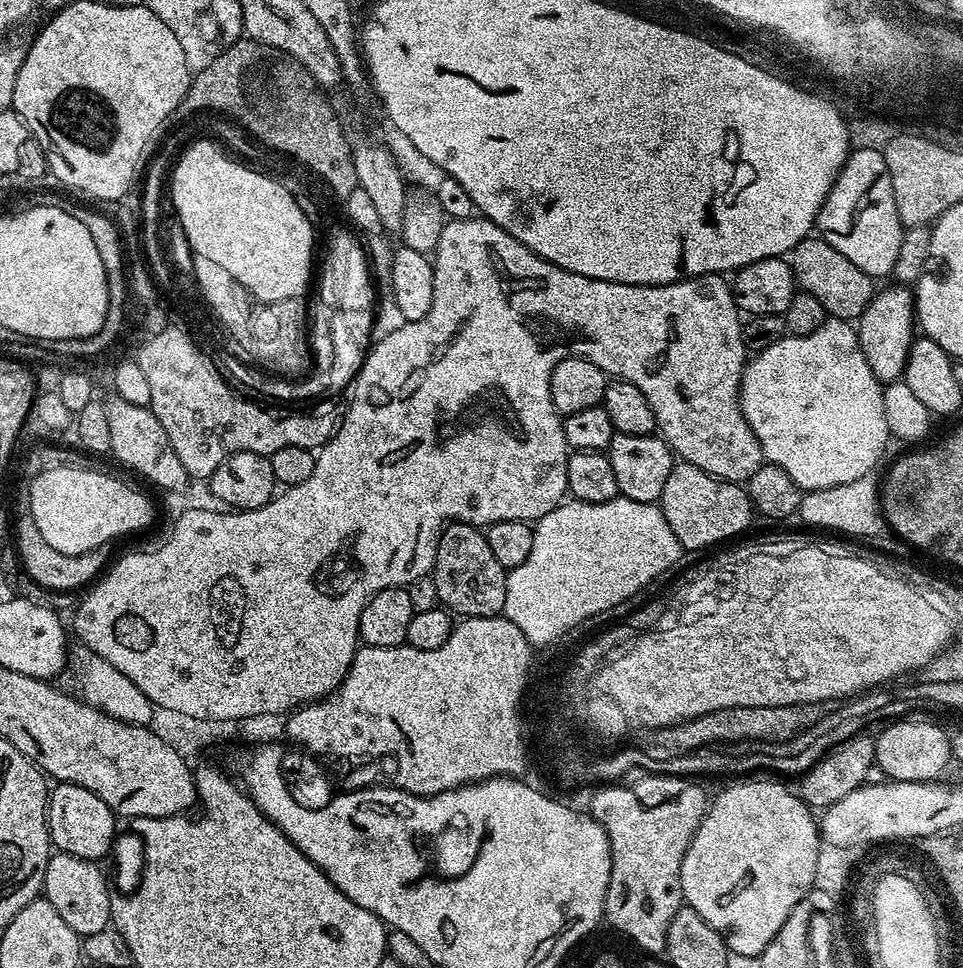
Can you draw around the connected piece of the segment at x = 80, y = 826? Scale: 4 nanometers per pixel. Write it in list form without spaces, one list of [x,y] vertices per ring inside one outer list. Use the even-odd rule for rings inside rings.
[[[57,783],[48,797],[48,835],[50,844],[56,852],[74,854],[74,858],[103,861],[103,856],[114,848],[118,835],[116,829],[118,817],[115,812],[98,798],[98,794],[90,794],[86,786]]]

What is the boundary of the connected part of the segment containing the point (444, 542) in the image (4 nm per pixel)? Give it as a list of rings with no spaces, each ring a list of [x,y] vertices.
[[[452,522],[441,531],[430,575],[434,586],[438,586],[440,604],[449,613],[460,618],[503,613],[508,572],[494,558],[487,535],[477,525]]]

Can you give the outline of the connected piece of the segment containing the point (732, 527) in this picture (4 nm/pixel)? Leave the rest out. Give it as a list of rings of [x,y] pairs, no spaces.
[[[683,462],[673,463],[658,503],[666,522],[670,522],[670,530],[674,530],[674,538],[678,538],[684,550],[723,545],[728,542],[723,540],[746,531],[754,517],[752,500],[739,483],[720,480],[698,470],[698,466]]]

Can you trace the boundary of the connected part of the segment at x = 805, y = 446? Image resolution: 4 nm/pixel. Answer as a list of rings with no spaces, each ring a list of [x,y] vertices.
[[[828,318],[825,319],[822,326],[818,326],[818,330],[814,330],[814,334],[783,336],[781,340],[774,342],[774,346],[766,346],[766,350],[755,353],[754,360],[756,360],[756,368],[752,362],[745,363],[744,366],[742,382],[740,383],[740,405],[750,430],[754,430],[754,434],[758,438],[760,449],[764,451],[764,458],[767,463],[777,464],[779,468],[786,470],[786,474],[790,474],[790,478],[794,478],[794,482],[804,492],[817,492],[830,486],[849,484],[873,471],[871,468],[879,462],[884,447],[887,446],[888,440],[890,441],[886,410],[884,409],[884,389],[882,381],[874,374],[874,370],[870,370],[870,362],[866,362],[860,349],[856,328],[849,321]]]

